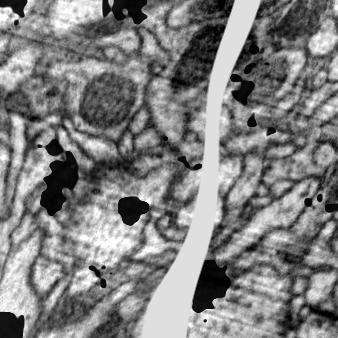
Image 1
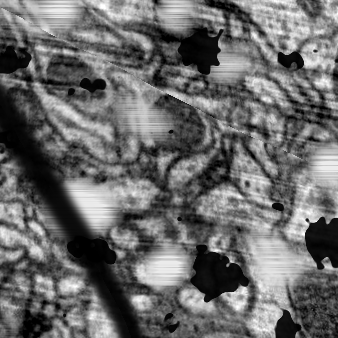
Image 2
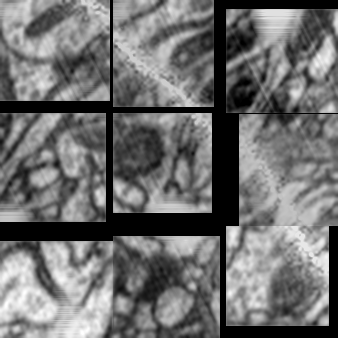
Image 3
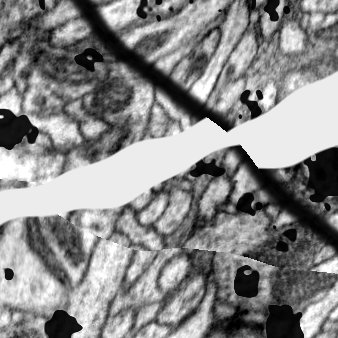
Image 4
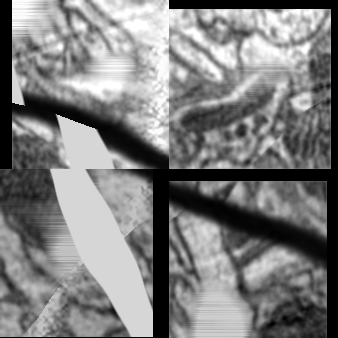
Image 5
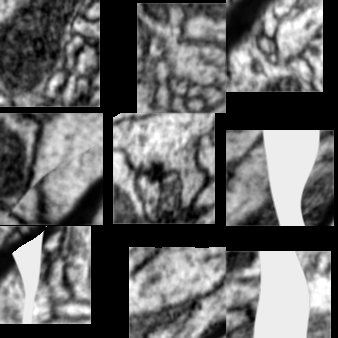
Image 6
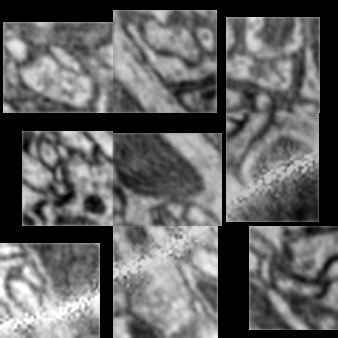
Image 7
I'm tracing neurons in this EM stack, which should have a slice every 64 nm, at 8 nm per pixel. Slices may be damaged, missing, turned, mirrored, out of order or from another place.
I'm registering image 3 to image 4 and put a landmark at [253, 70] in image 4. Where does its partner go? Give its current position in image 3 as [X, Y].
[306, 100]

